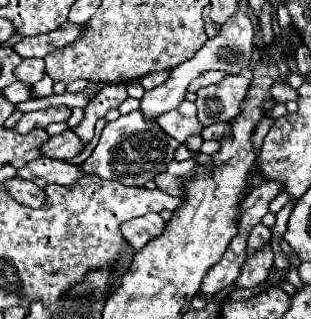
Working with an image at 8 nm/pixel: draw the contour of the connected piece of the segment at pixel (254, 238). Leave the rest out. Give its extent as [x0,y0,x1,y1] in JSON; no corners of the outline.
[248,224,270,250]

